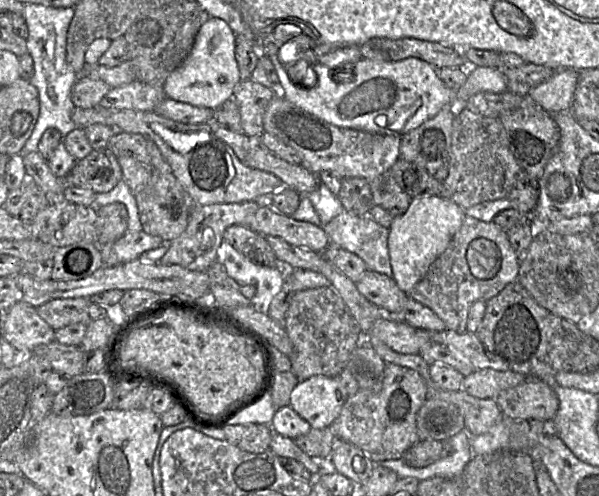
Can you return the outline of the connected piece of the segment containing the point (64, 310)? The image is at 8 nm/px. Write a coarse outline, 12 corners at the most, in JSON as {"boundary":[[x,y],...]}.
{"boundary":[[86,298],[52,299],[36,310],[53,330],[92,321]]}

